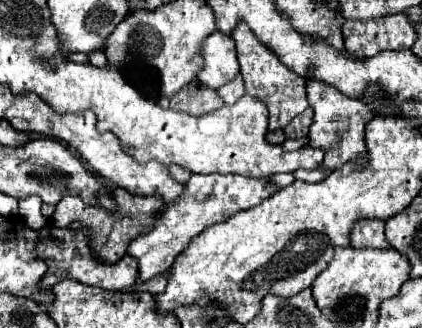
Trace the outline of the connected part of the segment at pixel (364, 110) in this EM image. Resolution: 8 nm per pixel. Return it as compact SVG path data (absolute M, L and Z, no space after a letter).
M316 78L308 80L306 92L308 92L308 102L314 108L314 122L310 126L308 138L310 138L310 146L314 148L320 146L322 150L326 150L324 164L322 164L326 168L326 174L332 172L330 166L342 166L354 158L366 156L368 150L364 142L364 128L368 120L374 118L376 110L380 110L388 102L386 94L376 86L370 86L362 98L350 98L340 90L336 90L332 84L326 84Z

